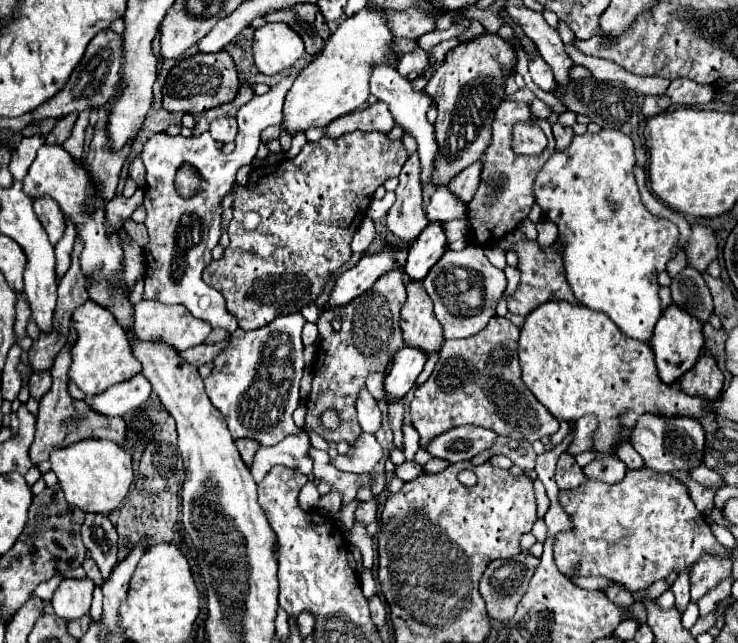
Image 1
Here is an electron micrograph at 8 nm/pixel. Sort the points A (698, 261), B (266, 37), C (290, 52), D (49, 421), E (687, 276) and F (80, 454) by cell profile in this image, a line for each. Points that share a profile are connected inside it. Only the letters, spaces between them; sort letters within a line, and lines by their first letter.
A
B C
D
E
F

